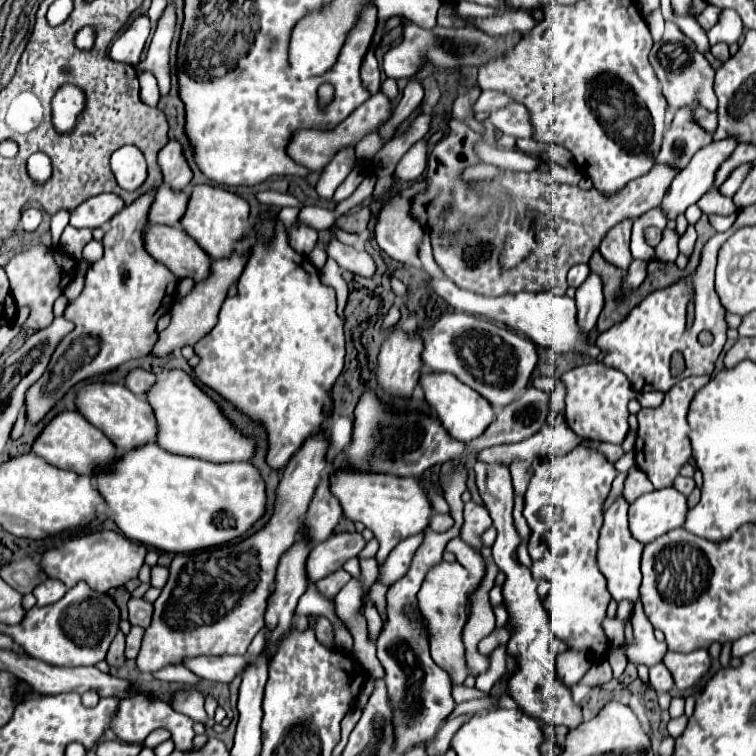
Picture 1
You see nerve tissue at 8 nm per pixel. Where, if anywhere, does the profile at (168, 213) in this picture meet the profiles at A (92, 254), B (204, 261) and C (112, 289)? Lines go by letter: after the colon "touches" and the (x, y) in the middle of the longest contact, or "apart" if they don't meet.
A: apart
B: touches (164, 224)
C: touches (148, 207)

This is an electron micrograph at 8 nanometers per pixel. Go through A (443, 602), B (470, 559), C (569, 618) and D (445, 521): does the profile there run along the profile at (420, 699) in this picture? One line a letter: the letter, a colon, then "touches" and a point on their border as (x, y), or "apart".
A: touches (423, 580)
B: touches (449, 541)
C: apart
D: touches (444, 530)

